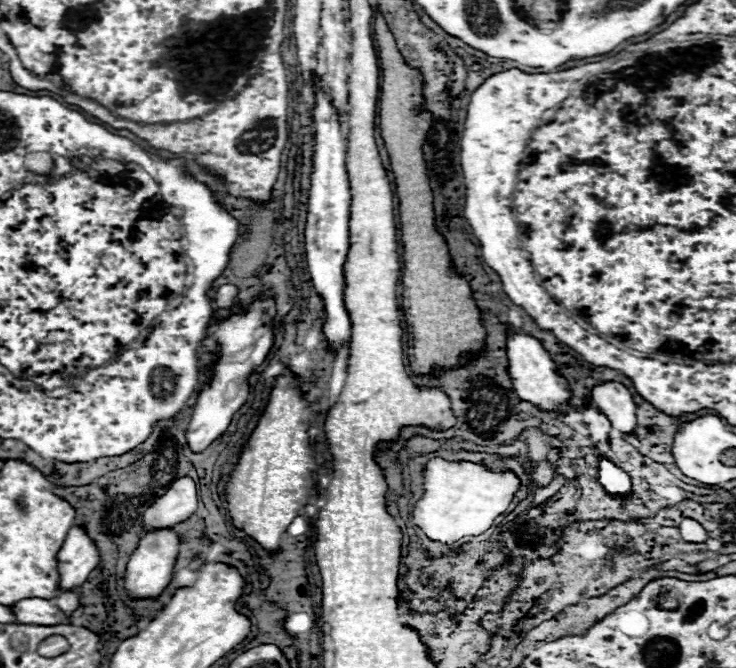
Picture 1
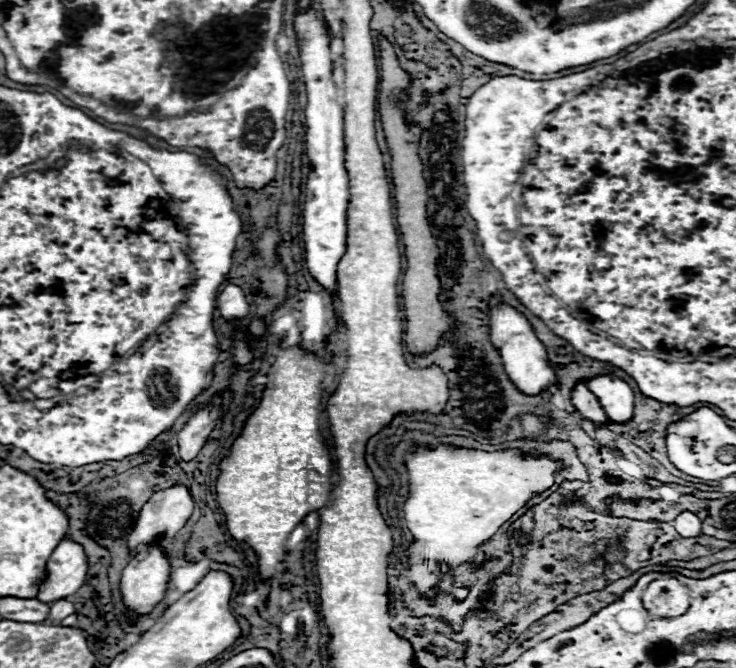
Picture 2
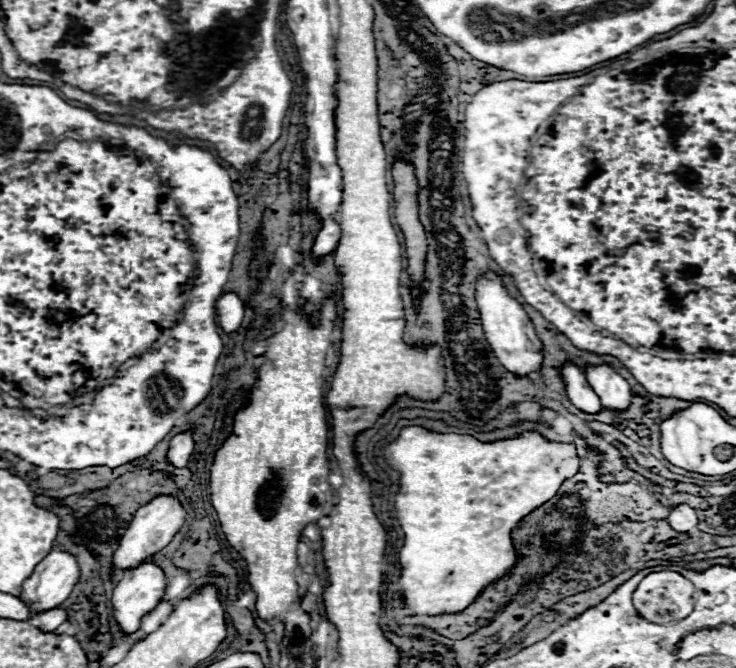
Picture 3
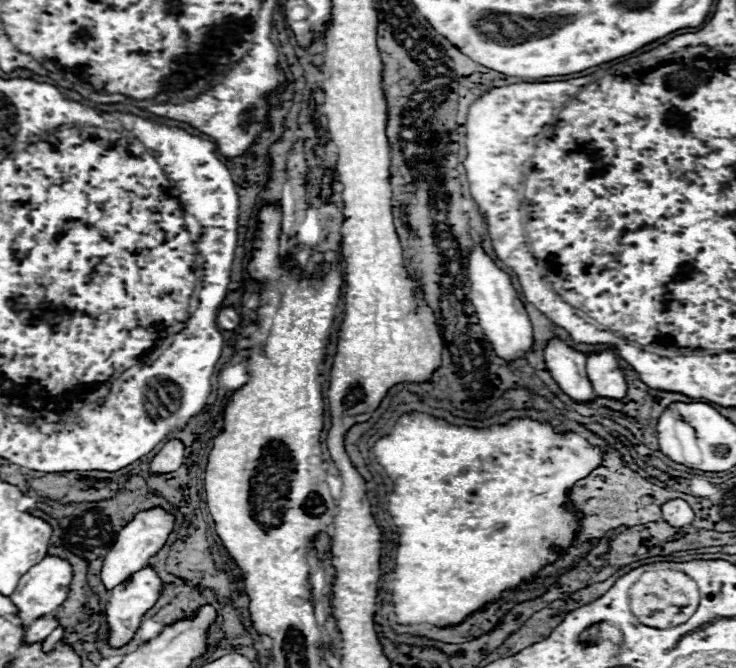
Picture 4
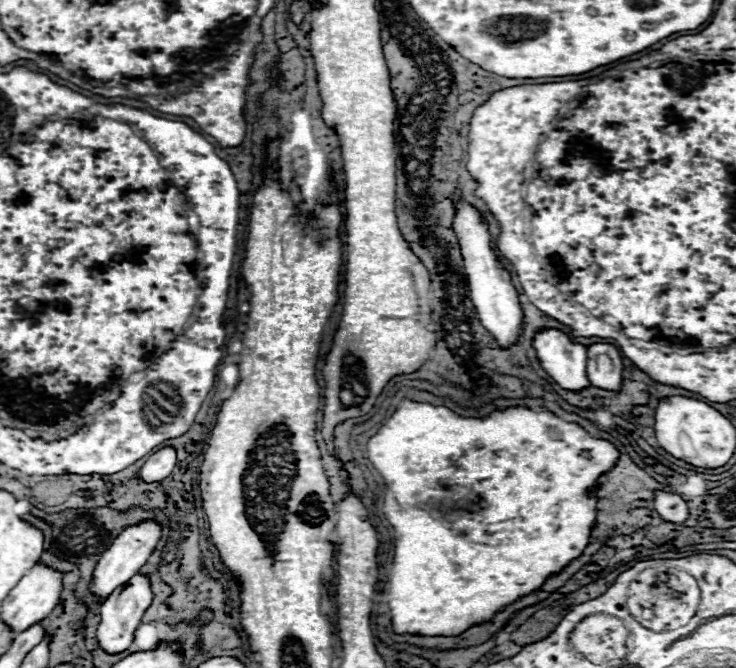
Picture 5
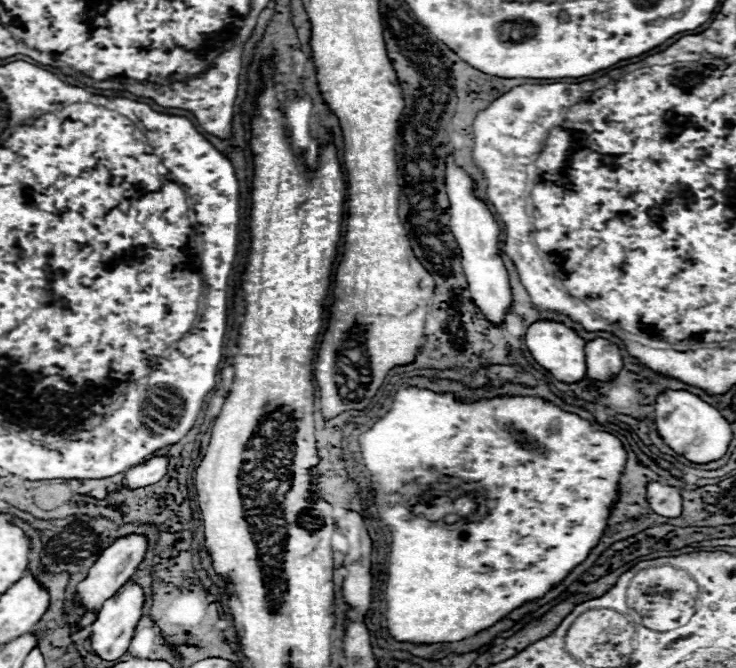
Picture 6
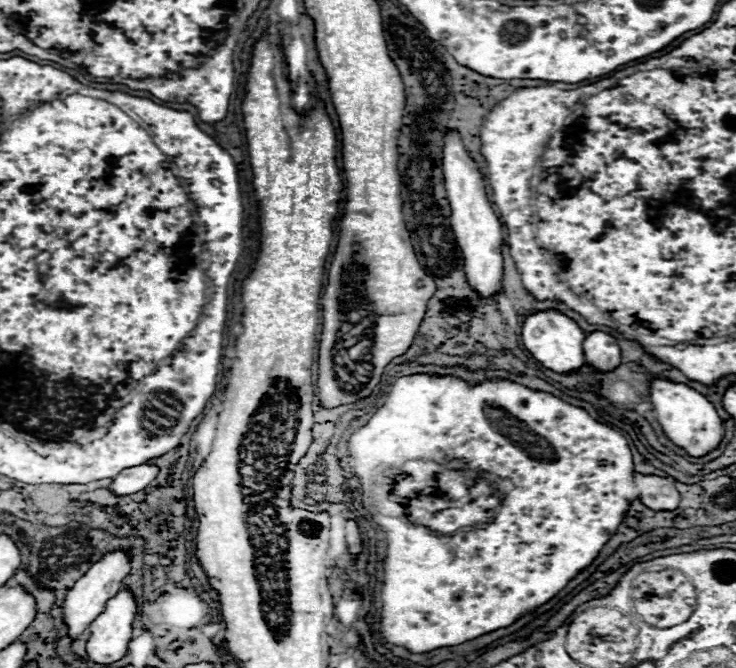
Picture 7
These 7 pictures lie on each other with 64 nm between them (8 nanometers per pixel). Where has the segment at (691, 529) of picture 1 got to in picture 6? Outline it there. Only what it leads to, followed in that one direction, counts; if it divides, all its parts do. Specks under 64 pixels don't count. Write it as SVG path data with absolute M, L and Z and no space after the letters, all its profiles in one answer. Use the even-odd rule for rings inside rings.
M648 482L646 484L646 500L648 500L648 506L654 508L656 514L676 518L682 512L682 496L670 484Z

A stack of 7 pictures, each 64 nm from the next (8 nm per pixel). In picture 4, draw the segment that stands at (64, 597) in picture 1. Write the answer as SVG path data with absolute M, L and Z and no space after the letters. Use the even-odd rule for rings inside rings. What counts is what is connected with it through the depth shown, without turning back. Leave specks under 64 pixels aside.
M38 618L34 620L32 624L26 626L26 644L34 644L34 642L40 642L44 640L52 630L56 628L56 620L52 618Z

